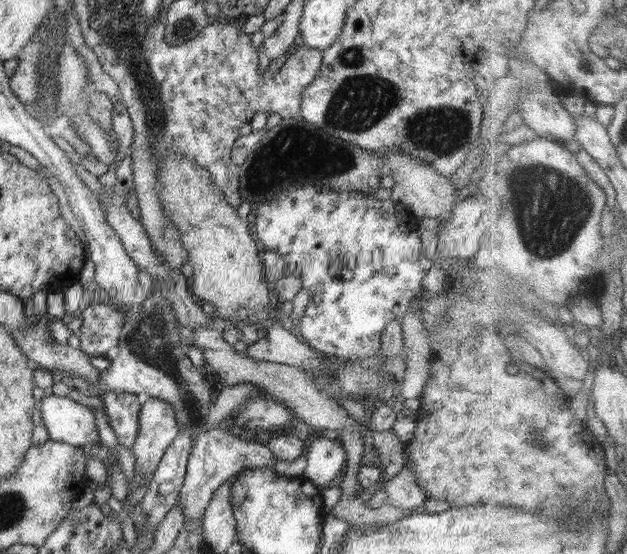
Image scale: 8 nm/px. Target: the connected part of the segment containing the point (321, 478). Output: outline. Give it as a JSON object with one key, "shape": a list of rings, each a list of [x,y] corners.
{"shape":[[[325,434],[320,438],[312,436],[309,446],[307,465],[302,478],[321,490],[322,485],[326,487],[336,476],[340,476],[347,454],[341,441],[332,434]]]}

